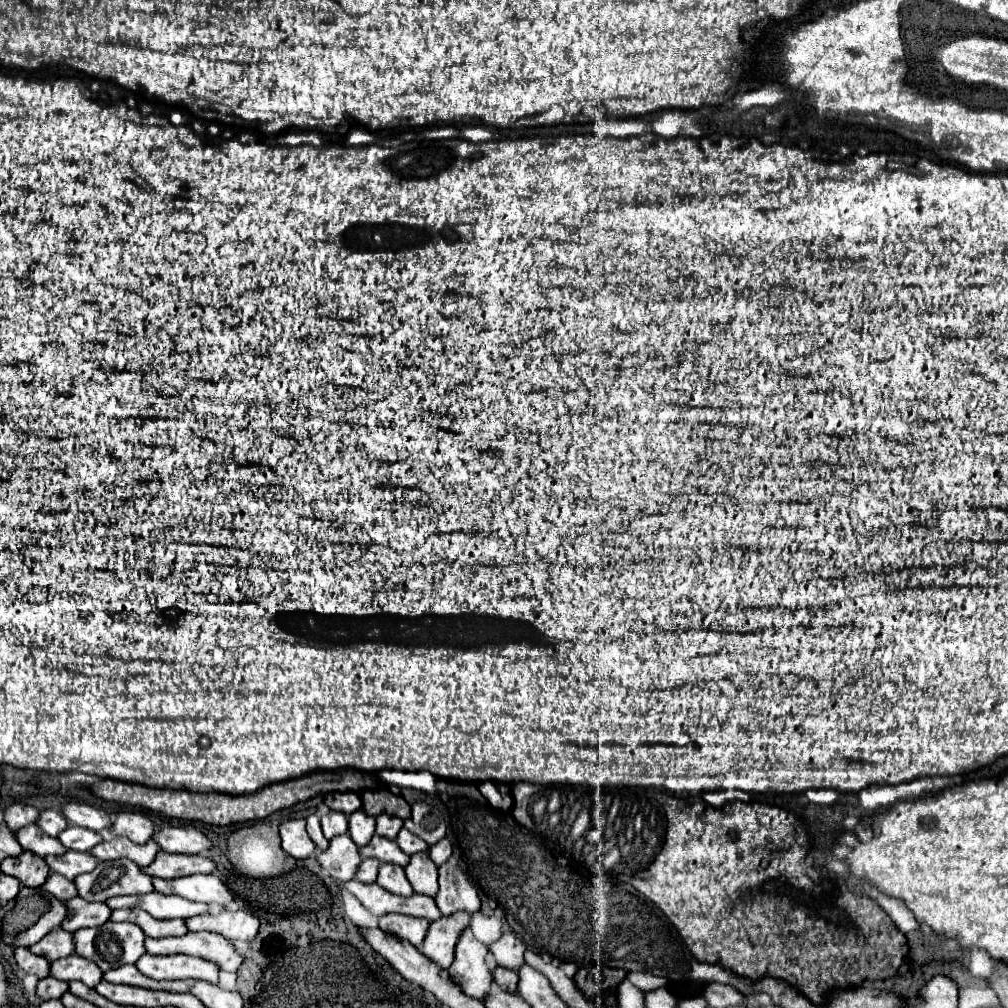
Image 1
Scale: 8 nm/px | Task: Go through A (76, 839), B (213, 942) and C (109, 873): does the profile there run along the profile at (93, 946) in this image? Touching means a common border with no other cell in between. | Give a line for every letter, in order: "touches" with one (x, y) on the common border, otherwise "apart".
A: apart
B: touches (144, 945)
C: apart

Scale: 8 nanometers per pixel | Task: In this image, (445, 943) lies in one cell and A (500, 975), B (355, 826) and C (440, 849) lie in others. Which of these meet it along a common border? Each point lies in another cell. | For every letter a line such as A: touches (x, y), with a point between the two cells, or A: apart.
A: apart
B: apart
C: apart

